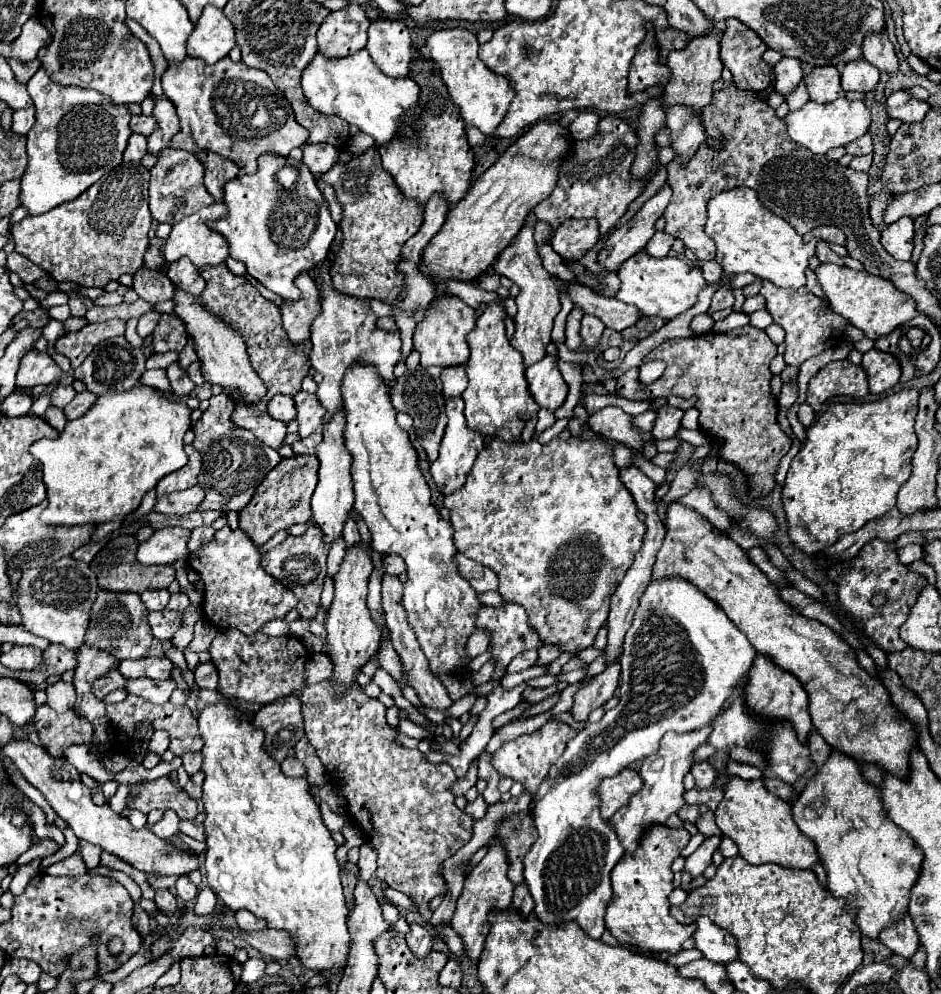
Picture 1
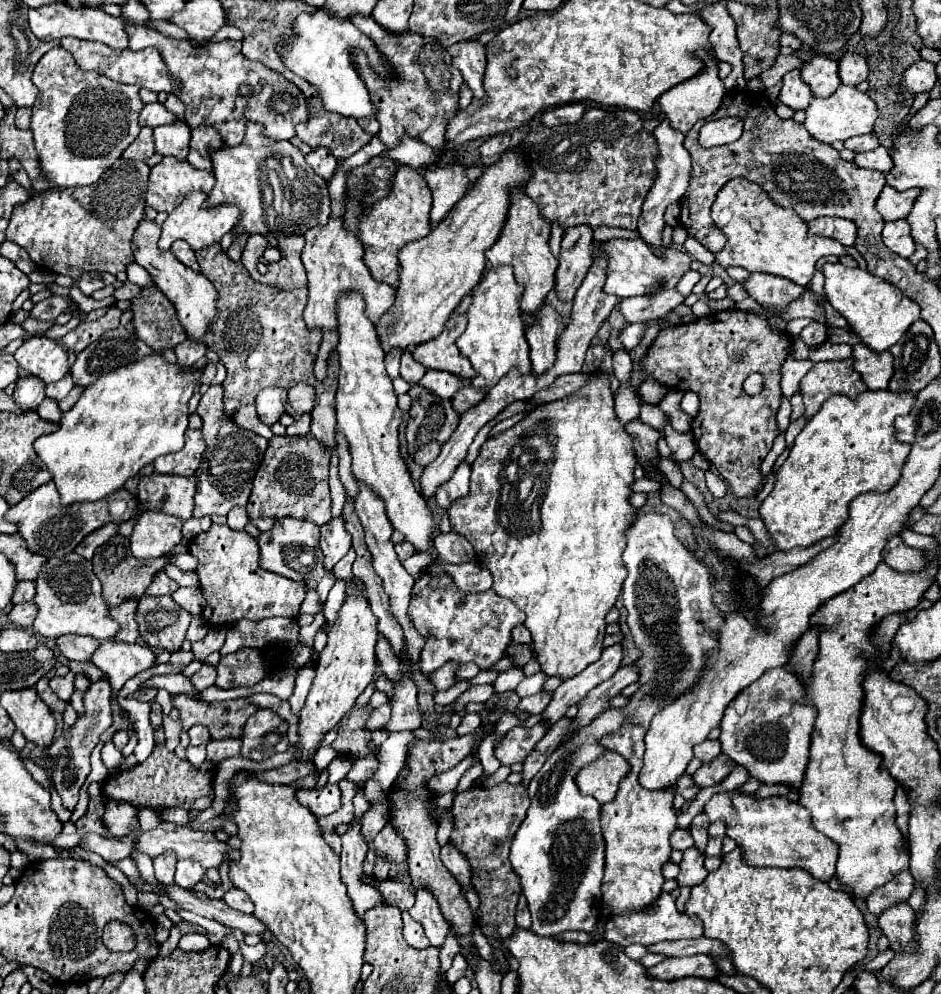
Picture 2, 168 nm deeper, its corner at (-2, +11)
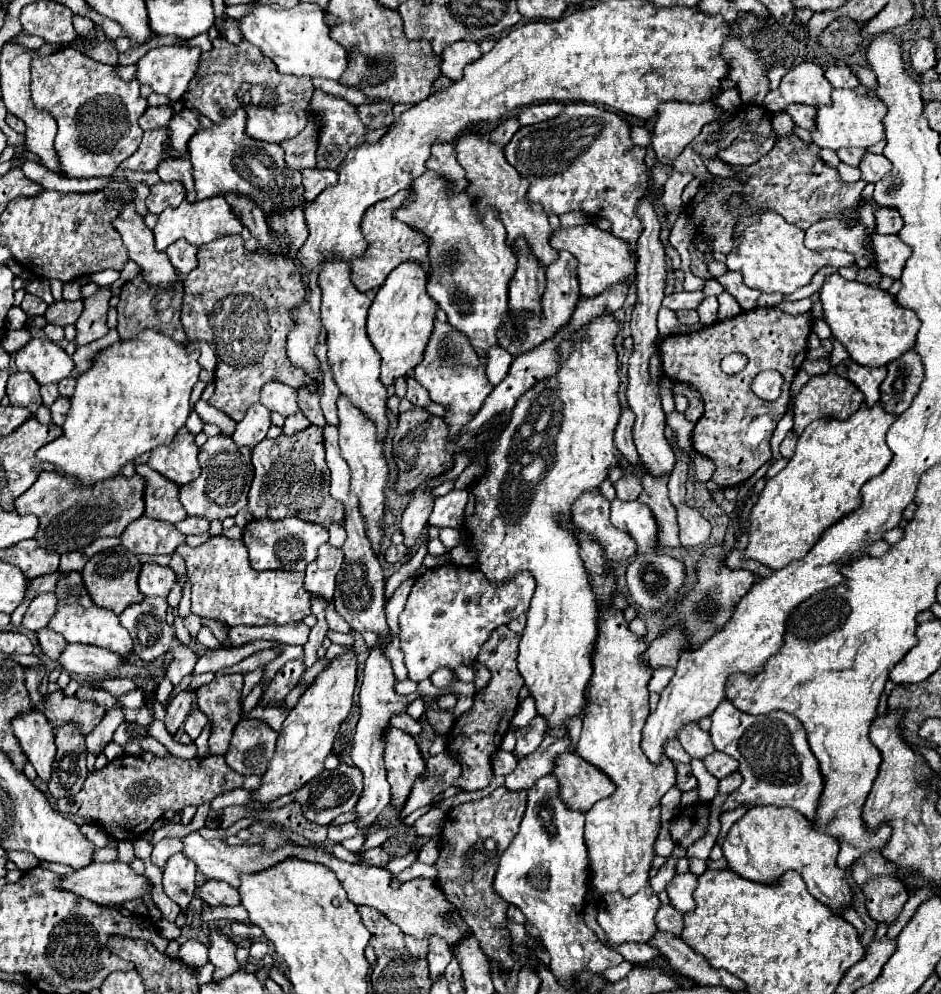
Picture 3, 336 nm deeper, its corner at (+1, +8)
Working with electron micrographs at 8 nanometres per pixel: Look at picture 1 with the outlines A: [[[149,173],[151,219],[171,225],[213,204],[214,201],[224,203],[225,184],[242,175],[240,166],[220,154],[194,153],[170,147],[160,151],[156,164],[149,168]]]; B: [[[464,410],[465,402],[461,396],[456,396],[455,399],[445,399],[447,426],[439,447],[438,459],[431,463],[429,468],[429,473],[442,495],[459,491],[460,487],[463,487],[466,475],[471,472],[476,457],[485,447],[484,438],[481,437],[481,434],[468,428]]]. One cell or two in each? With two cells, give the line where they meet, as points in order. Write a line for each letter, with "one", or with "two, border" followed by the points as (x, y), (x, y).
A: two, border (197, 153), (204, 169), (203, 185), (214, 200)
B: one

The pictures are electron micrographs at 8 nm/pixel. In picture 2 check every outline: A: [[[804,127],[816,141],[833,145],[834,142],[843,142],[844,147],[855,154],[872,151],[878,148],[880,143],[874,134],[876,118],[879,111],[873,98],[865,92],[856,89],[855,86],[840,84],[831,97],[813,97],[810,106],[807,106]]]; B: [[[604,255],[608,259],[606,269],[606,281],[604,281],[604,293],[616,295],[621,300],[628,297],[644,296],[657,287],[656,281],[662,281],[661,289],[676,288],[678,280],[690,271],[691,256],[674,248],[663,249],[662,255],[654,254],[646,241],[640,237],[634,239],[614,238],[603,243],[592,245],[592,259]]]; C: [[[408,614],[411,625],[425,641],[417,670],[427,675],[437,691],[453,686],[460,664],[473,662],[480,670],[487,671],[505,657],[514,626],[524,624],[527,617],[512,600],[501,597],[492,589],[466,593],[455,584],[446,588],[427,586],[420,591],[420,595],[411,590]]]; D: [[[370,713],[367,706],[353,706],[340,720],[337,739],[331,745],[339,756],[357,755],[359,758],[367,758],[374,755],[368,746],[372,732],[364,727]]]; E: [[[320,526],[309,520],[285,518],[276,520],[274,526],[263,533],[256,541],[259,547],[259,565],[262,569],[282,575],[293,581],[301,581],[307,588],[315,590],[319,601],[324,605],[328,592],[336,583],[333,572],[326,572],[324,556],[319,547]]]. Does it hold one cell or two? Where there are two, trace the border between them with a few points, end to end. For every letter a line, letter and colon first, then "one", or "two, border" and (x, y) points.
A: two, border (873, 132), (851, 136), (843, 142)
B: one
C: two, border (459, 664), (447, 661), (427, 675)
D: one
E: one

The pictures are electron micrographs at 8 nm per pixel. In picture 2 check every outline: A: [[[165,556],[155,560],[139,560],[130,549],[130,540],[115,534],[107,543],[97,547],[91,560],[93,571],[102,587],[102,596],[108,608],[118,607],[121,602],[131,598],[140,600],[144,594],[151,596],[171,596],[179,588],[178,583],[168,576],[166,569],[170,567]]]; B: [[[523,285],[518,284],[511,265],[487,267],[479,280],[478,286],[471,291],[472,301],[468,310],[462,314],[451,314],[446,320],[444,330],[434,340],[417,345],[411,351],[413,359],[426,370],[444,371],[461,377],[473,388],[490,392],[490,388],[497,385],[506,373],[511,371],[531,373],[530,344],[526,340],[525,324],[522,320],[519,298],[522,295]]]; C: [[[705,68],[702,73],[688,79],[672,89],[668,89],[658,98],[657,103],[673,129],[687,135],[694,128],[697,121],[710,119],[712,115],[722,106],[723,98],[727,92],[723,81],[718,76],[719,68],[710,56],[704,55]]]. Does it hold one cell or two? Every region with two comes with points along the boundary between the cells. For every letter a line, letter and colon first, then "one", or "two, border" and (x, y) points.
A: two, border (165, 570), (161, 569), (152, 578), (145, 590), (146, 593)
B: two, border (465, 313), (465, 327), (456, 338), (455, 345), (474, 371), (470, 384)
C: one

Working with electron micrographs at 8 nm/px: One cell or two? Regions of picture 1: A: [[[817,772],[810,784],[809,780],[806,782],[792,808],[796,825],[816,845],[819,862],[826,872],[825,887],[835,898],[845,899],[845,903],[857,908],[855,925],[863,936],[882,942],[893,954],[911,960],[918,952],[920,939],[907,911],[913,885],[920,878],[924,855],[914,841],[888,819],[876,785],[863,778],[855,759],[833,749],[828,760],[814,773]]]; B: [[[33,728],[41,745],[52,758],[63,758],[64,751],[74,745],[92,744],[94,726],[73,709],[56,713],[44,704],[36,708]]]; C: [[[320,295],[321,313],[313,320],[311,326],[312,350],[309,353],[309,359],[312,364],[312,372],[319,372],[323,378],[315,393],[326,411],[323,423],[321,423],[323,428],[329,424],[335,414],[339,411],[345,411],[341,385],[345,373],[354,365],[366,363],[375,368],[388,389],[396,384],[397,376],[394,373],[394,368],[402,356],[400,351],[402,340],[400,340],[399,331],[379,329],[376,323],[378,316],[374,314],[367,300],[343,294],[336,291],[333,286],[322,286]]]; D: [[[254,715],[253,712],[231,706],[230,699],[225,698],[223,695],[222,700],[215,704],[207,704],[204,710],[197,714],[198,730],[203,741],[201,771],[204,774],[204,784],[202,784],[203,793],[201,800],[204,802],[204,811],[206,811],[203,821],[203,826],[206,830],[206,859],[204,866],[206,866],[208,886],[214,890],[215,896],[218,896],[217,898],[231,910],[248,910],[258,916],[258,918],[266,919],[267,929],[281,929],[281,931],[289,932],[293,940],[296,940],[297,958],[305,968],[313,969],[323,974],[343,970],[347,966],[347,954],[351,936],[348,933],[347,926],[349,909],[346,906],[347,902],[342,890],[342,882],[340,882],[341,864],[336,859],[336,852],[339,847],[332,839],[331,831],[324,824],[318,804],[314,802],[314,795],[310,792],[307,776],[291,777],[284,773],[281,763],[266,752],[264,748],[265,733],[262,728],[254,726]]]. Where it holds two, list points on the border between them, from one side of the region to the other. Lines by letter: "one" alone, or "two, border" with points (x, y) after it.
A: two, border (907, 915), (905, 914), (898, 921), (886, 927), (879, 934), (879, 941)
B: one
C: one
D: one

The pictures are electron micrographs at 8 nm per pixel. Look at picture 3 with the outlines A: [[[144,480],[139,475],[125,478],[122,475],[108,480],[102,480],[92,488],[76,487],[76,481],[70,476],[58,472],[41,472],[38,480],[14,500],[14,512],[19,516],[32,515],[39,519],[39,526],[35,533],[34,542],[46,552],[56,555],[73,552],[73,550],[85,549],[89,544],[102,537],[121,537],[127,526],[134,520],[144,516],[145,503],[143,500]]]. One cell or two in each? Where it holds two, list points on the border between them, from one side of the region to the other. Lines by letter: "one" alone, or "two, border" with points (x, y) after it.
A: one

